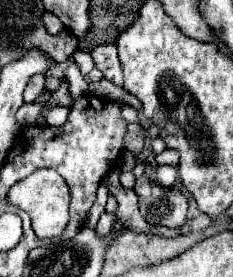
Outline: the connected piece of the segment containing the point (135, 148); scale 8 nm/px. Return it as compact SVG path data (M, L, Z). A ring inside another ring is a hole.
M128 124L126 136L124 136L124 148L130 150L130 152L134 152L134 154L142 152L142 148L144 148L144 136L142 136L140 124Z

